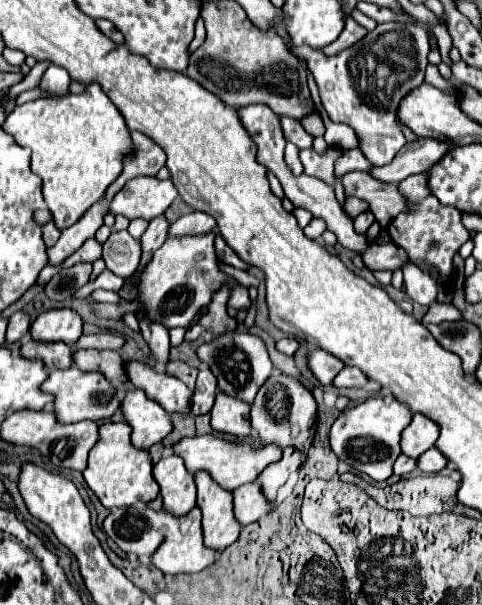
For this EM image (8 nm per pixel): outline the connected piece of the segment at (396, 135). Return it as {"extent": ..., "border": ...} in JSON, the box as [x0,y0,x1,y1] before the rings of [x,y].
{"extent":[286,23,430,165],"border":[[[380,23],[362,41],[332,57],[312,47],[296,47],[290,39],[286,49],[310,69],[326,115],[356,131],[360,149],[372,165],[390,163],[406,143],[396,119],[398,103],[424,81],[424,69],[428,65],[426,57],[430,51],[428,31],[414,25]]]}

